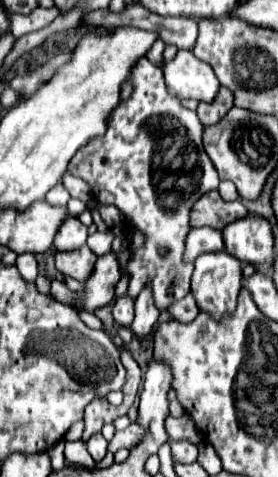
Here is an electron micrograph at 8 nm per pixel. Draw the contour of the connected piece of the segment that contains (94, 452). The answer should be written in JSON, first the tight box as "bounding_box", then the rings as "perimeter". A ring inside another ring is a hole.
{"bounding_box":[88,432,108,460],"perimeter":[[[100,432],[88,440],[88,452],[94,460],[102,460],[106,456],[106,446],[108,446],[108,442],[104,440],[104,436]]]}

